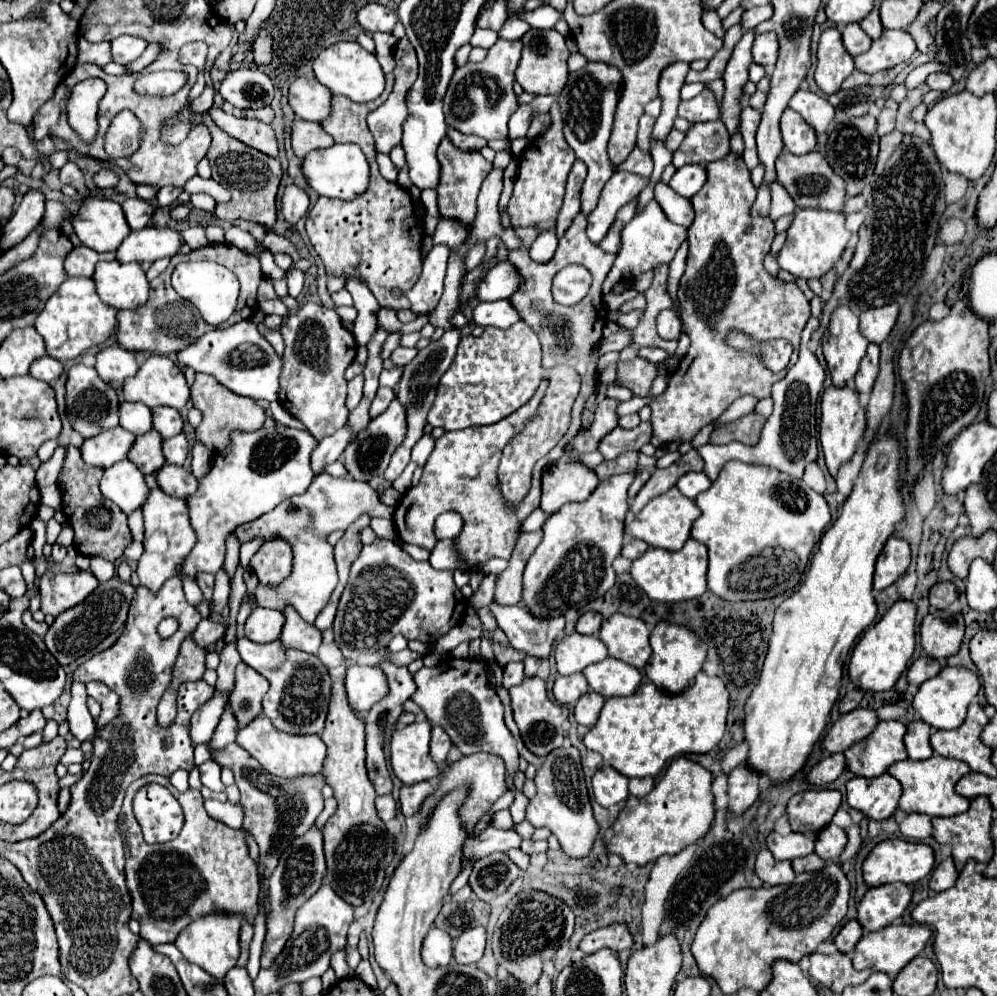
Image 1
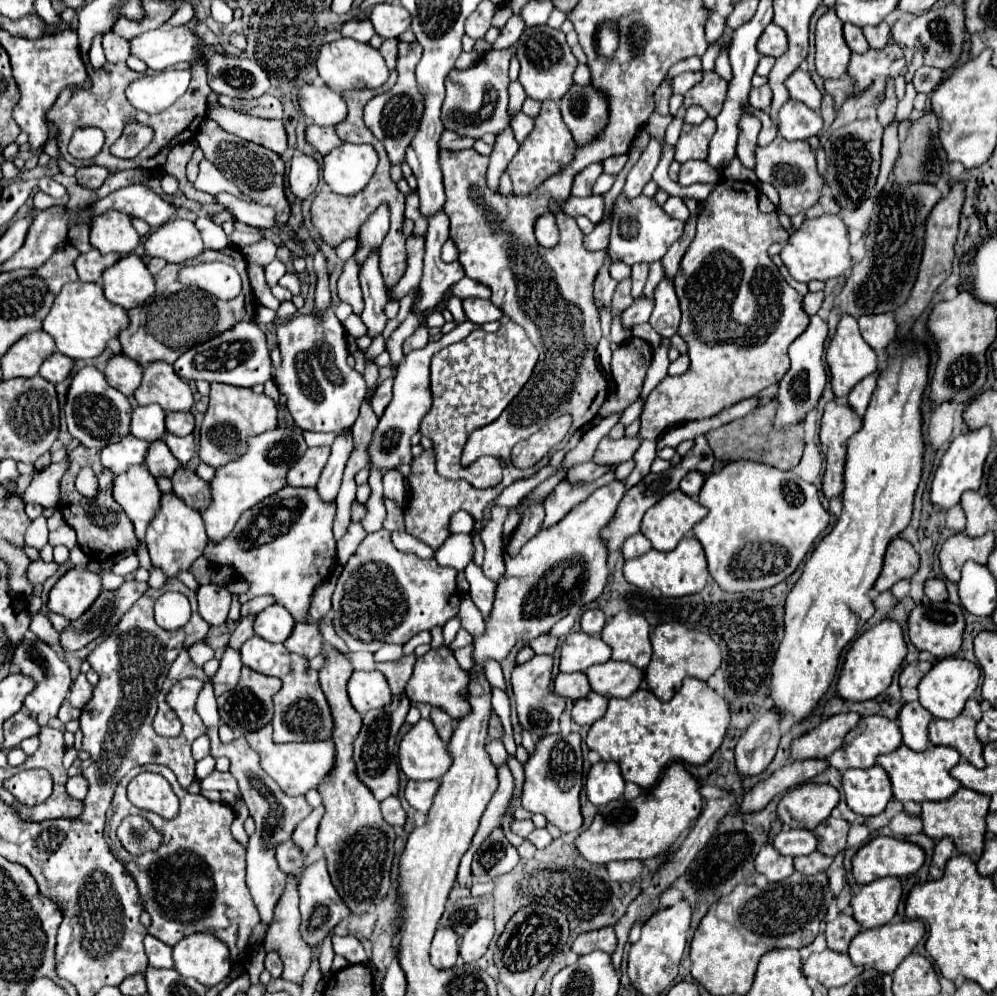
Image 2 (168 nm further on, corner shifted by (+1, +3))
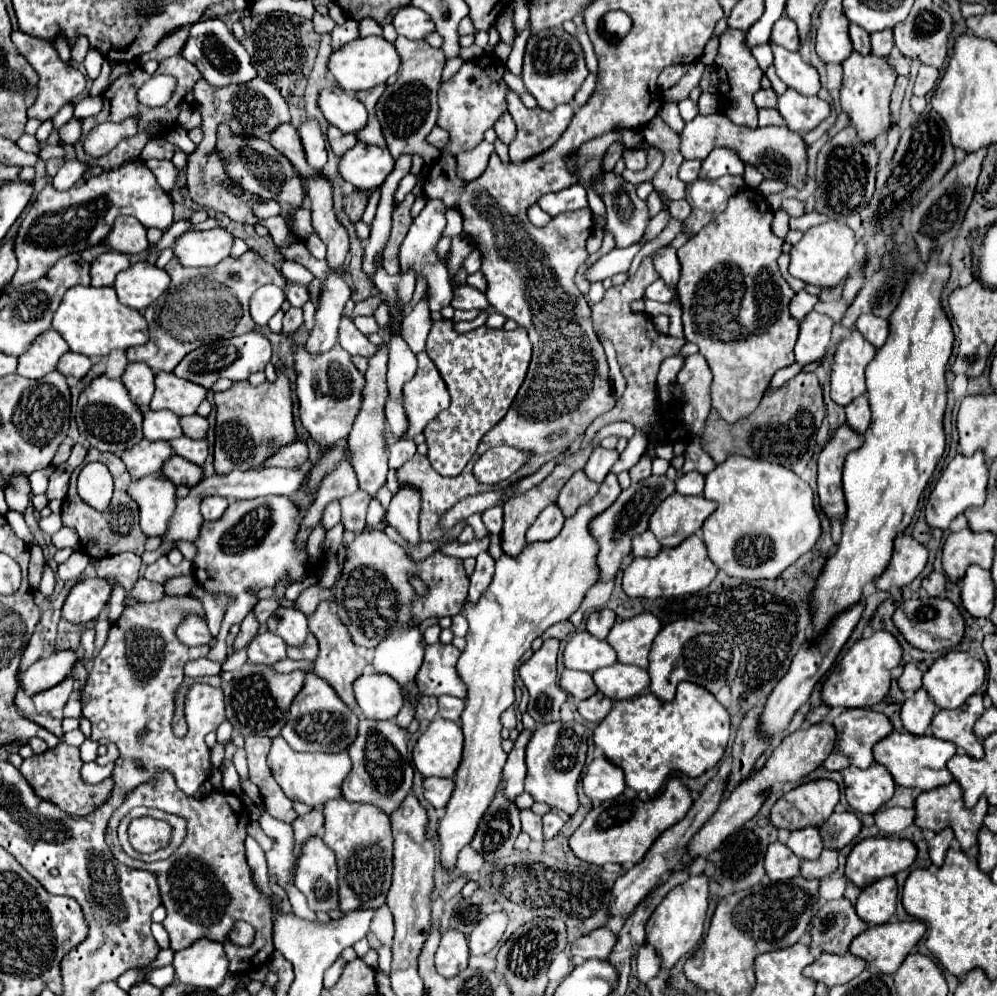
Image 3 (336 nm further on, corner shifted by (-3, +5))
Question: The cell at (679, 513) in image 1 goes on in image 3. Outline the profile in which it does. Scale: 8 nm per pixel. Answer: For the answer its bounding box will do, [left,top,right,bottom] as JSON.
[650,492,716,548]

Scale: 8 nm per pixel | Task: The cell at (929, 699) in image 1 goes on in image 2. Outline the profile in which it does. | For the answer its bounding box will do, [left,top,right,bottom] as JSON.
[918,656,980,720]

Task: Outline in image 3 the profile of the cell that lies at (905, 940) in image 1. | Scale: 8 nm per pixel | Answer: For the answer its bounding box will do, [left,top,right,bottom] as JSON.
[850,920,926,974]

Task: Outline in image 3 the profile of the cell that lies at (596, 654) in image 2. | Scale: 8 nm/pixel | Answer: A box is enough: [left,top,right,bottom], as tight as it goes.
[562,632,616,674]

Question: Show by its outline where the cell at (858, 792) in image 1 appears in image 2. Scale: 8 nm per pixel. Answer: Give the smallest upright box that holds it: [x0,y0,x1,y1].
[842,766,892,816]

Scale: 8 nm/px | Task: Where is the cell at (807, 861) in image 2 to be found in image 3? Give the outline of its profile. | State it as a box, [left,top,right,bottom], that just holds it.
[800,850,838,880]

